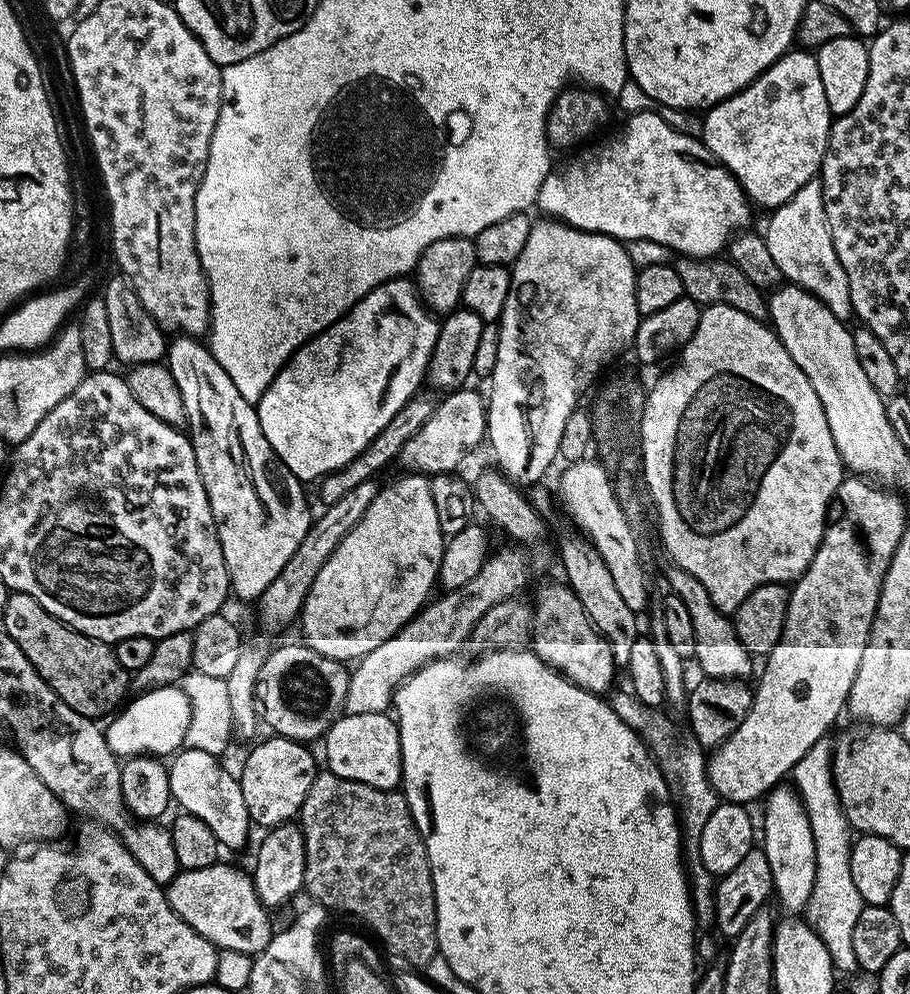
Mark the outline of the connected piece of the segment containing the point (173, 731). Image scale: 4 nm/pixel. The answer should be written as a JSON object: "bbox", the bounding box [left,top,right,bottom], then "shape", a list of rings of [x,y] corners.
{"bbox":[105,685,190,758],"shape":[[[164,685],[158,688],[151,688],[139,693],[128,706],[127,704],[112,718],[109,725],[105,725],[105,736],[107,745],[118,758],[131,758],[133,756],[152,755],[157,758],[164,758],[179,751],[184,744],[186,730],[190,724],[190,702],[186,698],[183,687],[179,685]]]}

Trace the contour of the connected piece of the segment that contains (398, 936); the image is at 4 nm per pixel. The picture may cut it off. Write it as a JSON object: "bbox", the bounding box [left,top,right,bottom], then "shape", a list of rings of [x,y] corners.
{"bbox":[298,770,438,970],"shape":[[[320,770],[314,782],[310,782],[310,794],[302,802],[298,823],[306,846],[303,891],[329,910],[337,908],[357,916],[398,959],[408,963],[405,965],[416,970],[427,969],[438,954],[434,882],[424,840],[416,829],[403,791],[378,790],[366,786],[366,782],[338,778],[338,774]]]}

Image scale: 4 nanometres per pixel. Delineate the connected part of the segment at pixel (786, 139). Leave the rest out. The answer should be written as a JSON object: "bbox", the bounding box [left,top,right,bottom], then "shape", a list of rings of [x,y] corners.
{"bbox":[702,50,834,210],"shape":[[[808,50],[796,51],[785,52],[782,58],[778,58],[778,62],[774,62],[761,76],[749,82],[741,92],[707,109],[702,116],[702,139],[709,152],[730,170],[753,205],[760,207],[761,204],[765,210],[782,206],[794,198],[794,194],[798,194],[806,182],[817,179],[834,119],[830,106],[826,106],[826,93],[815,55]]]}

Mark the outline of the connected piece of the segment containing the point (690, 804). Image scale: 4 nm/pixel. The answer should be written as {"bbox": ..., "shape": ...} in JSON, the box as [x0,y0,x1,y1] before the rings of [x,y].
{"bbox":[610,691,720,929],"shape":[[[627,691],[613,693],[610,703],[615,713],[618,714],[622,722],[626,722],[631,729],[649,747],[649,751],[659,759],[662,773],[667,779],[677,784],[682,802],[680,801],[680,816],[682,829],[682,854],[687,875],[690,879],[690,895],[693,902],[693,912],[696,915],[697,927],[711,929],[716,920],[716,897],[715,897],[715,877],[705,868],[701,858],[701,836],[703,827],[706,826],[707,819],[720,803],[719,796],[712,788],[707,774],[707,757],[703,748],[695,740],[676,748],[678,742],[676,732],[671,720],[663,711],[648,708],[641,703],[636,696]]]}

